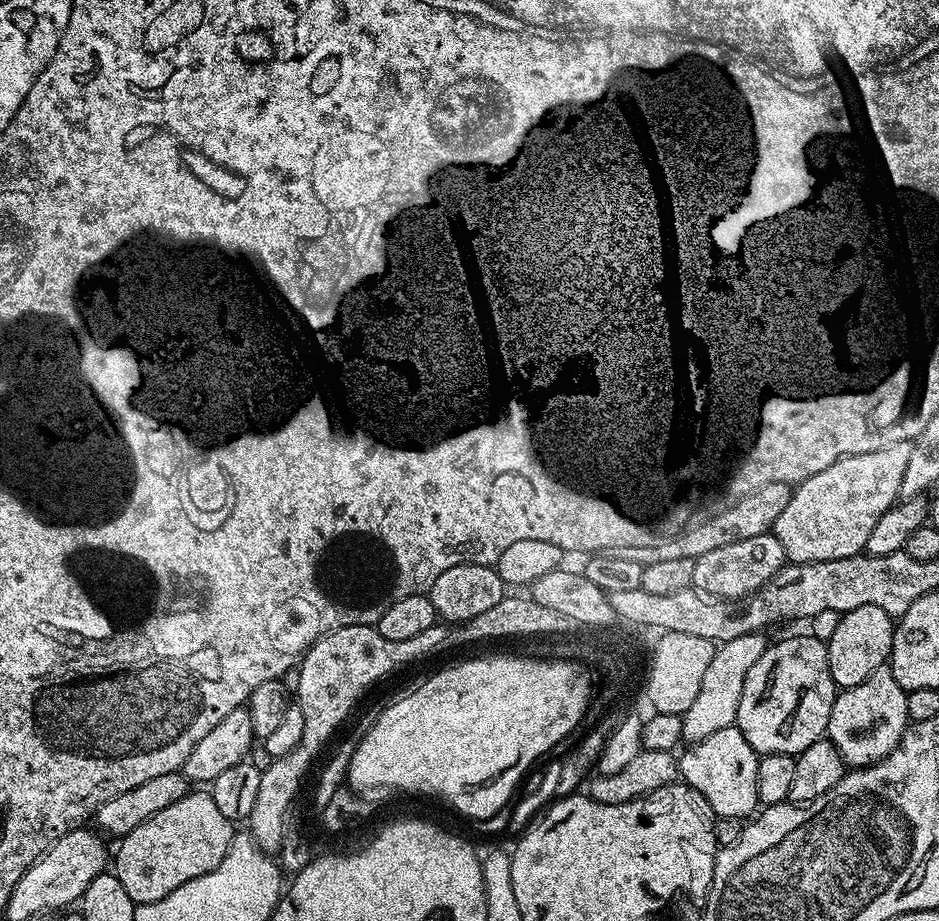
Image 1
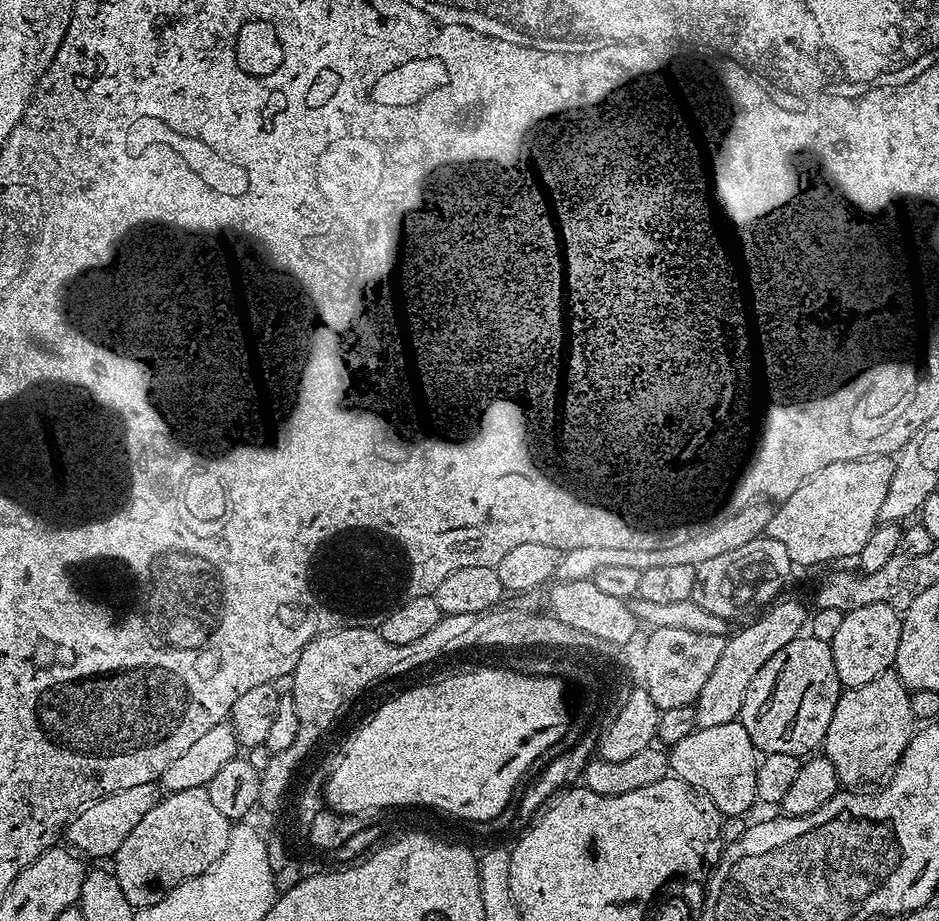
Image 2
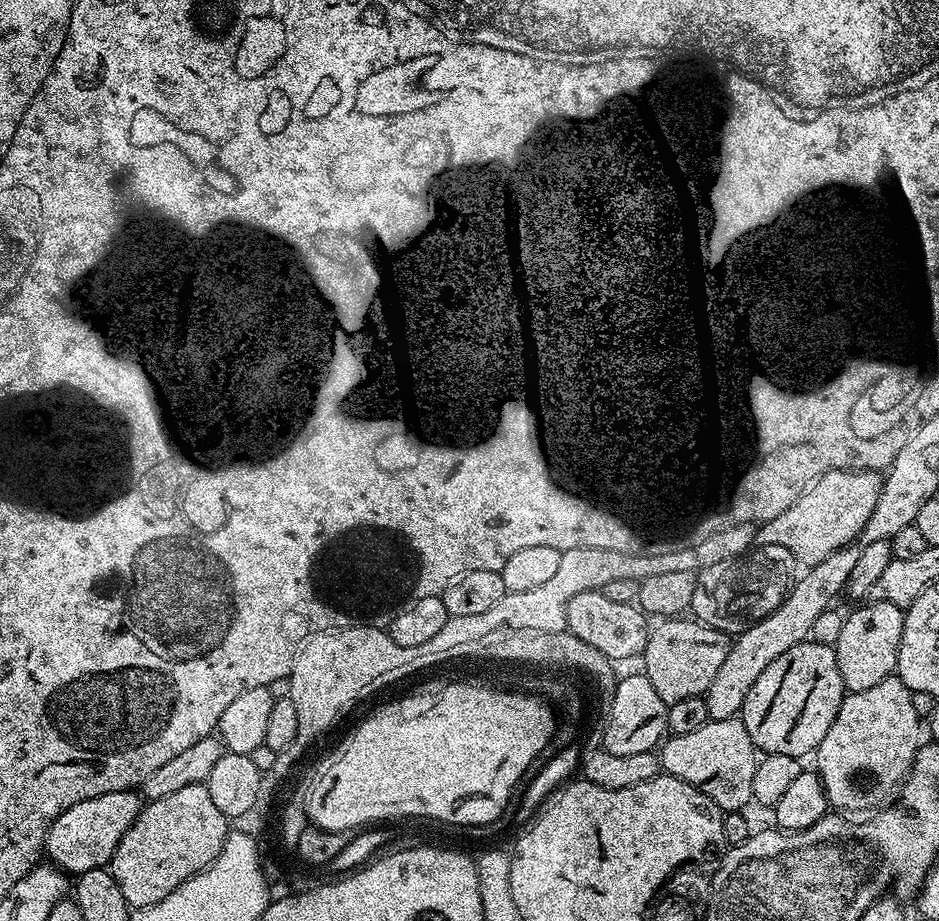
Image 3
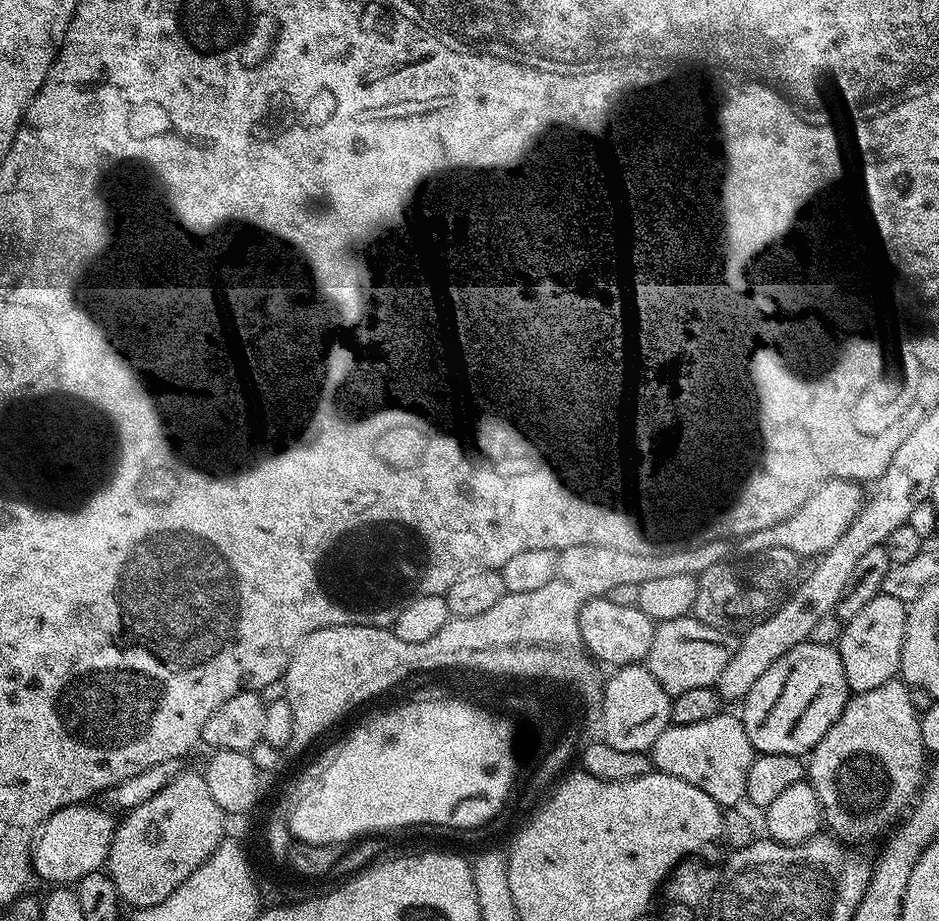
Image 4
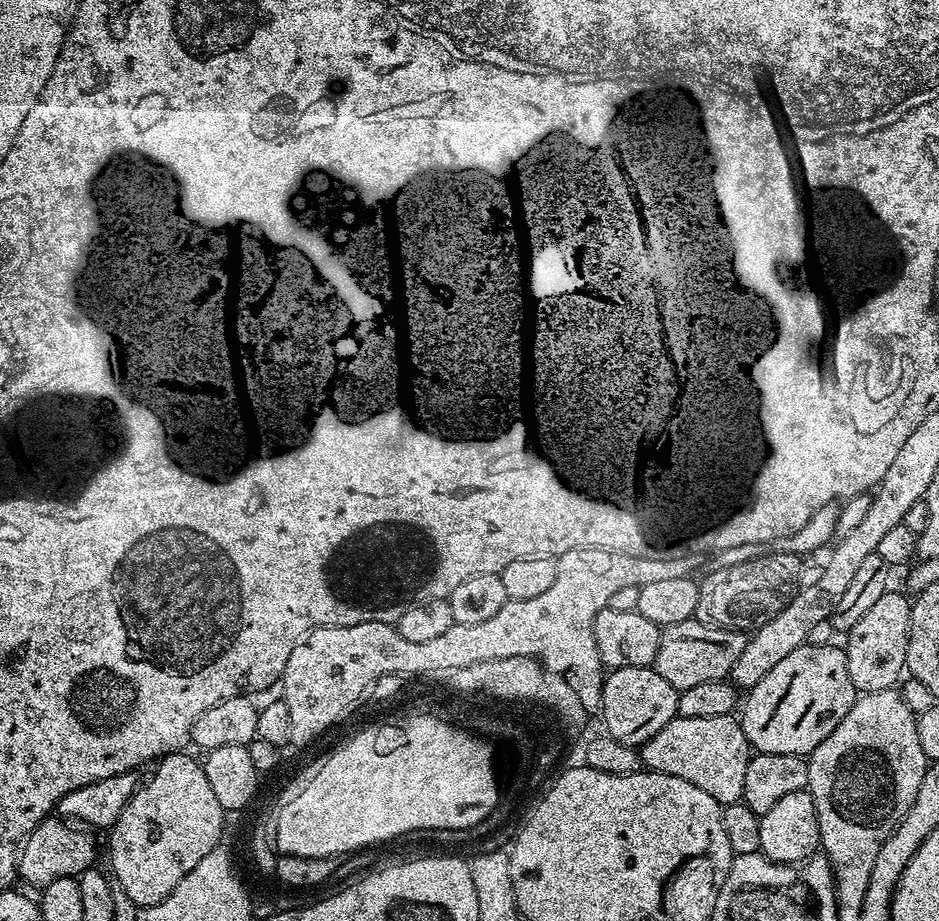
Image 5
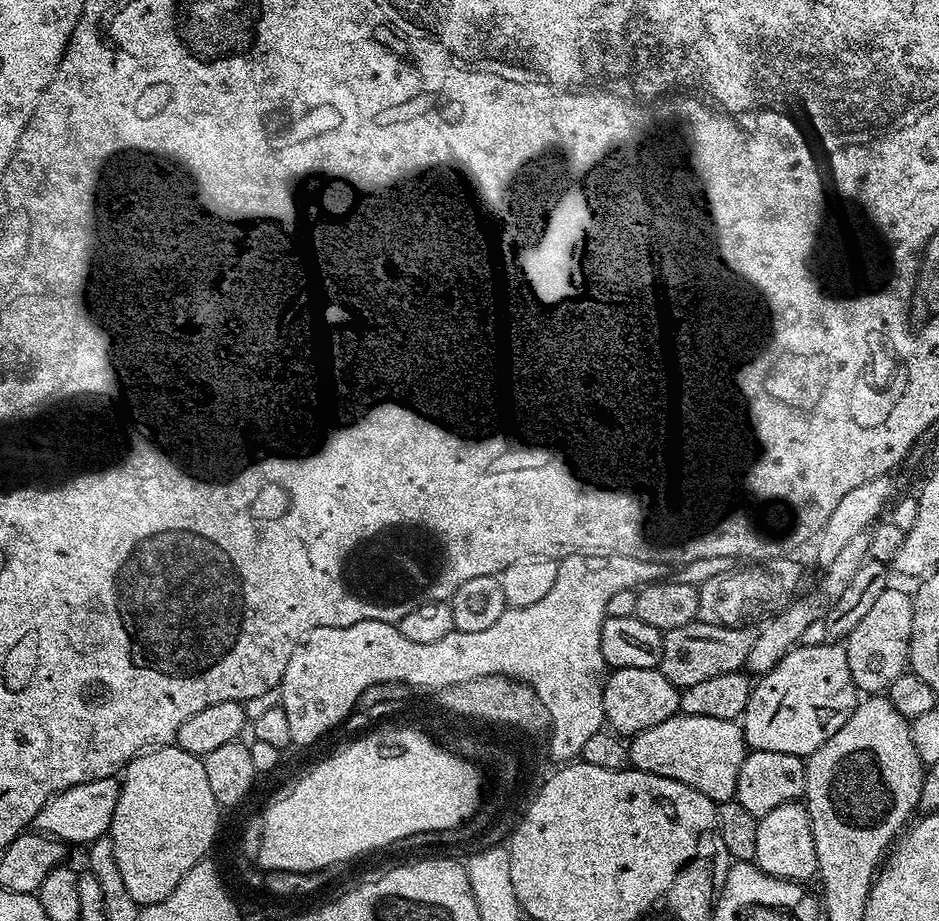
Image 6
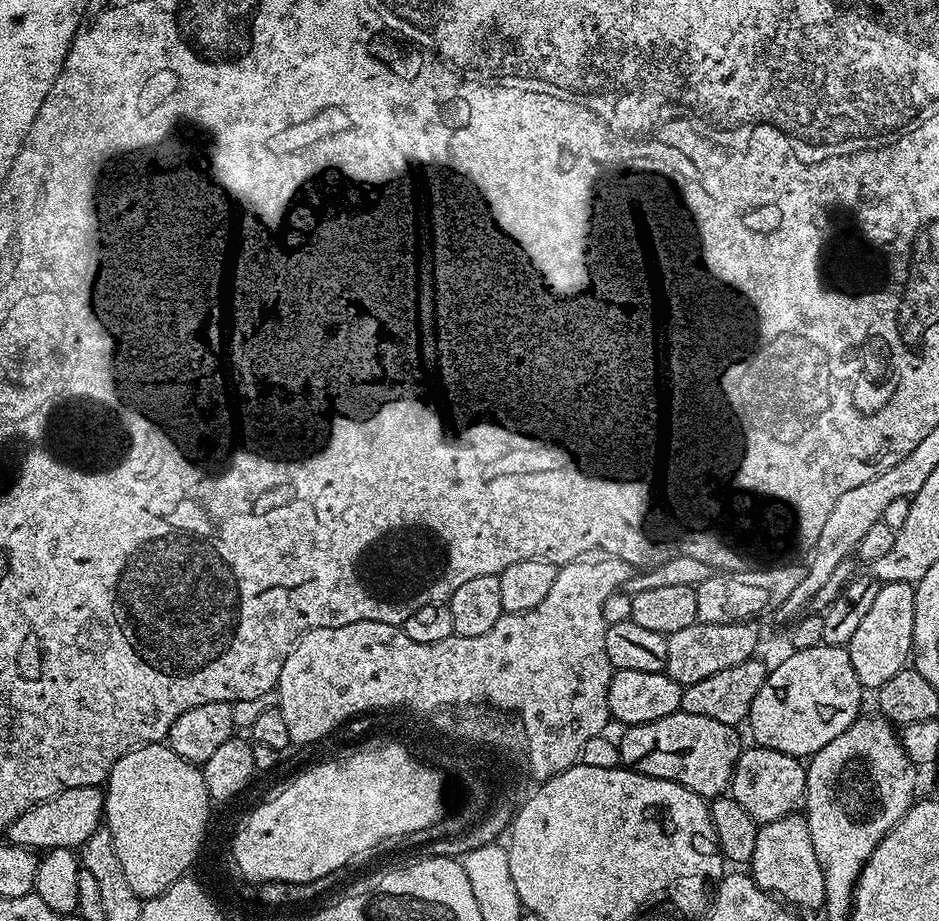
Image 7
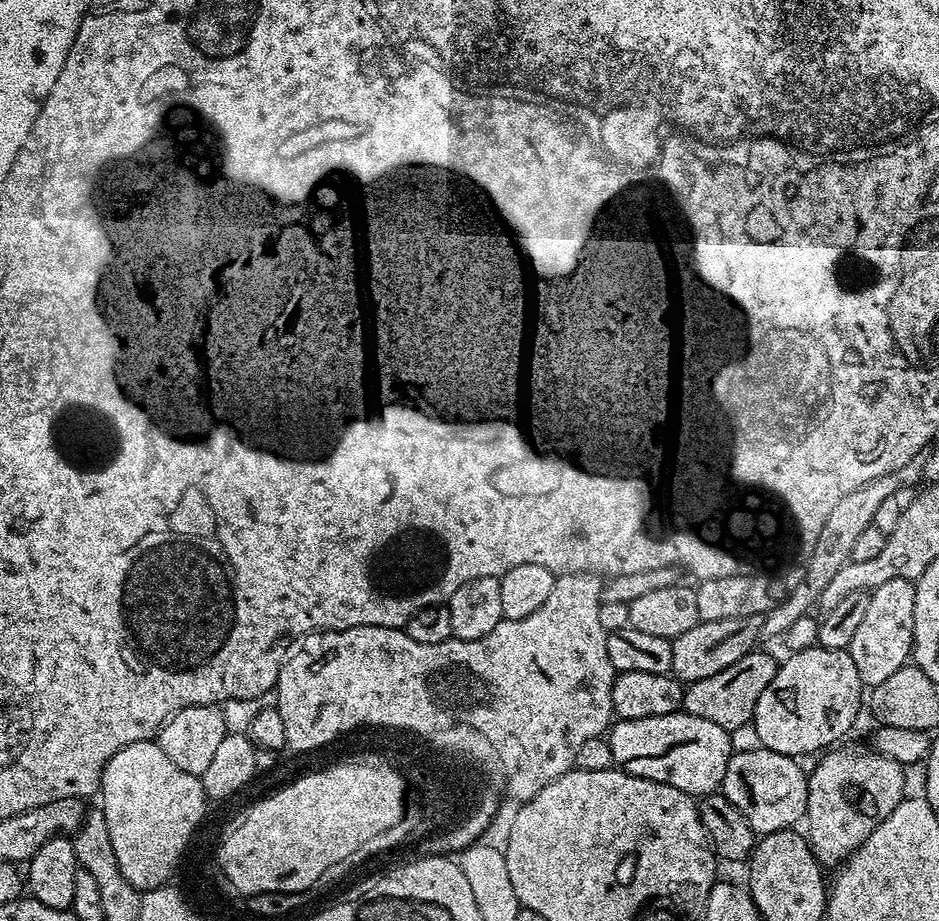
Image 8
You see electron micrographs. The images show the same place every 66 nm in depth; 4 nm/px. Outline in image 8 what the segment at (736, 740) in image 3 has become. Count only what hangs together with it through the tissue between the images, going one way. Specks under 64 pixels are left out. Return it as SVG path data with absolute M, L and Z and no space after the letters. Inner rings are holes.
M686 711L662 714L658 718L638 718L637 720L617 719L609 727L606 739L610 746L610 754L615 767L631 776L646 778L654 782L662 782L666 786L674 786L674 790L682 790L693 798L709 796L723 785L726 778L726 766L734 751L733 733L726 731L715 722L706 722L706 718L694 718L694 714Z

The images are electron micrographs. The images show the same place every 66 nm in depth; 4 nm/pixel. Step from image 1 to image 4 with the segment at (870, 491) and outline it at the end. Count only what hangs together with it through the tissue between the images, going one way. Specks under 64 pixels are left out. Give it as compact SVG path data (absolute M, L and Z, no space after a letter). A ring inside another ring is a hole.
M829 480L820 485L810 494L808 501L798 509L793 516L778 522L769 528L759 528L749 536L741 536L735 541L734 552L737 557L753 556L762 550L785 548L801 558L807 556L823 557L831 550L834 542L846 534L846 530L854 522L866 499L865 493L860 493L861 485L851 480Z

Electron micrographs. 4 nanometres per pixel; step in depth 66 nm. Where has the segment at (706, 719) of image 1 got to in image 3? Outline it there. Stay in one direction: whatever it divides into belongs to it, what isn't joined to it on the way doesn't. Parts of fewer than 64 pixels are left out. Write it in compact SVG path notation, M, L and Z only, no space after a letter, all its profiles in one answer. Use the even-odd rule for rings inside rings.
M849 546L840 548L830 558L822 562L811 565L808 572L799 577L793 583L791 592L778 610L774 610L766 618L762 618L756 624L750 624L743 632L739 633L732 640L730 654L726 654L726 662L718 669L718 675L714 677L714 682L710 682L707 692L703 698L706 702L709 720L725 720L731 716L739 717L744 711L746 694L754 682L762 675L762 670L778 658L778 654L786 654L790 646L798 646L810 637L810 626L814 626L814 621L818 619L818 614L822 610L833 607L836 595L845 591L850 570L858 563L860 548Z

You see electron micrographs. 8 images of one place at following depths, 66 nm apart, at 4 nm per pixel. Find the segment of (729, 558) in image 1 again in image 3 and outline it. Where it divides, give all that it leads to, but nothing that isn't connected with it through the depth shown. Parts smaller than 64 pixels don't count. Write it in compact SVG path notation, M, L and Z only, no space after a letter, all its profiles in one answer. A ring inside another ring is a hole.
M765 544L753 547L751 550L744 553L743 556L737 556L734 560L727 560L726 562L718 562L718 566L710 566L703 568L698 574L698 587L694 598L692 599L692 607L690 609L691 615L699 620L702 624L708 624L712 628L717 628L719 632L726 632L729 634L739 634L744 631L750 624L756 624L762 618L766 618L774 610L778 610L778 606L784 602L788 593L792 590L792 585L798 576L798 565L794 554L790 554L790 550L786 550L786 546L766 546Z

